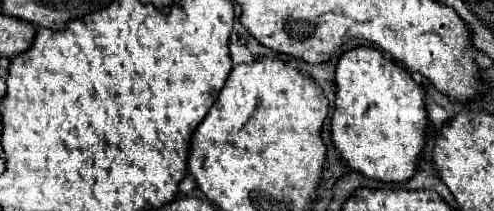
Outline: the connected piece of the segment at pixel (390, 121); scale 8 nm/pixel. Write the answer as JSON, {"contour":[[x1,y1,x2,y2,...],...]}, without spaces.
{"contour":[[356,46,344,52,336,64,336,106,332,116,330,136,342,158,350,168,382,182,404,182,416,170,418,154,424,148,424,132,428,126,424,110,424,90,412,80,406,70,386,60,380,50,370,46]]}

